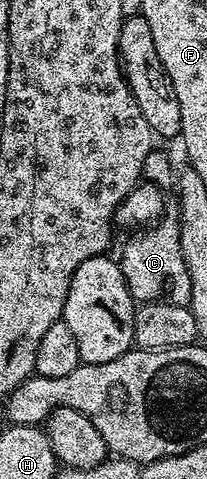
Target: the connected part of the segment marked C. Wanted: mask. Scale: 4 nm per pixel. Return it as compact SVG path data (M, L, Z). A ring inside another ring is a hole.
M176 209L164 211L159 221L152 228L142 229L133 234L134 238L125 246L119 257L119 265L125 277L125 287L134 303L160 302L168 290L173 290L171 300L176 306L189 306L191 300L191 276L183 260L181 247L181 224Z

